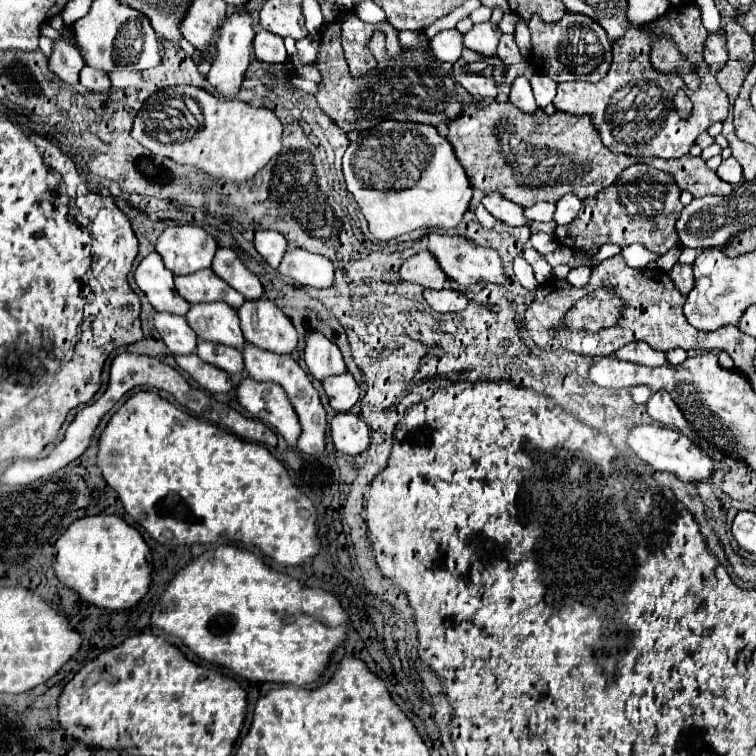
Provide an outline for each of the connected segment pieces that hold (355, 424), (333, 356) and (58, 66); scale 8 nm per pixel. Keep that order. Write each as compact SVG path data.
M337 414L329 422L329 432L335 450L343 454L361 454L369 446L369 428L355 414Z
M307 330L303 360L305 360L311 376L317 380L335 376L339 372L347 372L339 348L331 340L327 340L321 332Z
M63 36L59 42L53 44L53 56L49 60L49 70L59 76L67 84L79 82L79 72L85 66L77 48L73 48Z

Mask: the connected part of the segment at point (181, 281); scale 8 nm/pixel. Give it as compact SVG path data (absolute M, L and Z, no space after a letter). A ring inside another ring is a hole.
M211 268L187 274L187 276L175 276L175 288L179 296L183 296L189 304L197 302L217 302L223 300L233 308L239 308L245 298L237 290L233 290L227 282L223 282ZM191 292L203 292L205 296L195 296Z

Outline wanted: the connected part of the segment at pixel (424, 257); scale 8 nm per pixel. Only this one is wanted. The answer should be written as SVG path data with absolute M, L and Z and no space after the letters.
M423 250L403 262L401 278L407 282L413 282L413 284L419 284L423 288L443 290L447 274L441 270L435 256L429 250Z

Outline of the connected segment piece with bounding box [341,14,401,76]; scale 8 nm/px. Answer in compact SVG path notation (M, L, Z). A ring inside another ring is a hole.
M345 14L341 20L341 40L345 50L345 60L353 76L365 76L371 68L377 66L371 50L369 40L375 32L383 32L387 38L387 50L391 56L401 54L401 44L397 38L397 30L391 24L365 24L363 20L355 18L353 14Z

